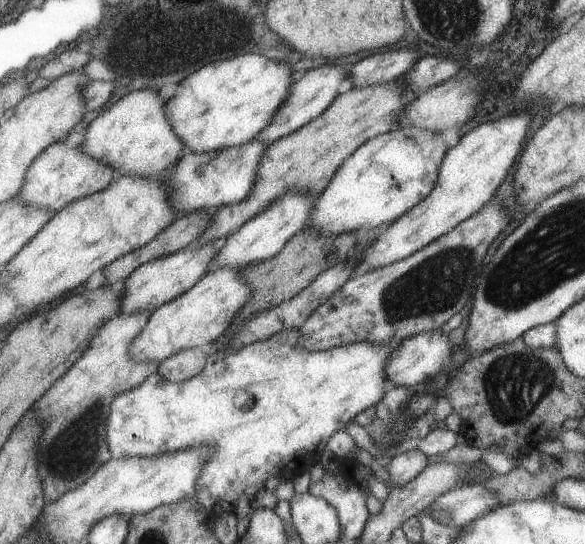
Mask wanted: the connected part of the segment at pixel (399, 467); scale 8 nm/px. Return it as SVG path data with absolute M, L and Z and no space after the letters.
M400 450L397 455L387 462L387 466L384 466L390 475L391 483L385 484L385 486L393 485L394 487L398 487L409 482L429 463L430 458L420 450Z

